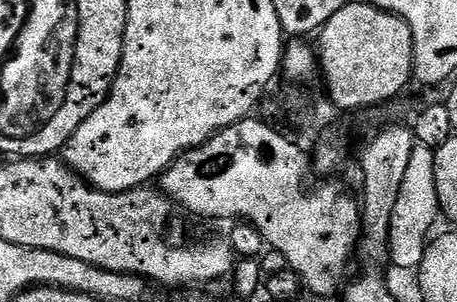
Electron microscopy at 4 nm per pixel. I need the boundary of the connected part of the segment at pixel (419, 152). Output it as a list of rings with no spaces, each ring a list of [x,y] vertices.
[[[417,144],[411,151],[409,164],[399,187],[398,199],[394,203],[394,213],[391,216],[388,232],[388,255],[392,257],[391,264],[395,267],[418,269],[436,217],[439,218],[437,189],[434,183],[435,150]]]

